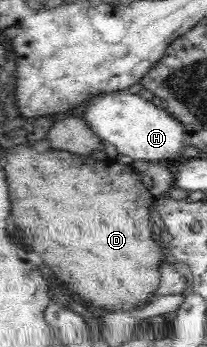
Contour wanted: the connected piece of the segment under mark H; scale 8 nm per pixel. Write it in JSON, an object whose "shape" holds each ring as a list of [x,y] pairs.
{"shape":[[[125,90],[94,95],[89,98],[89,108],[83,120],[99,138],[111,142],[119,155],[150,162],[163,160],[171,163],[186,159],[183,150],[189,143],[185,141],[185,125],[181,125],[167,109],[157,107],[139,94],[131,94]]]}

